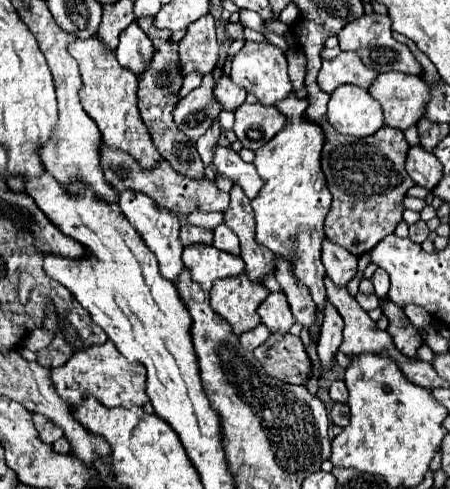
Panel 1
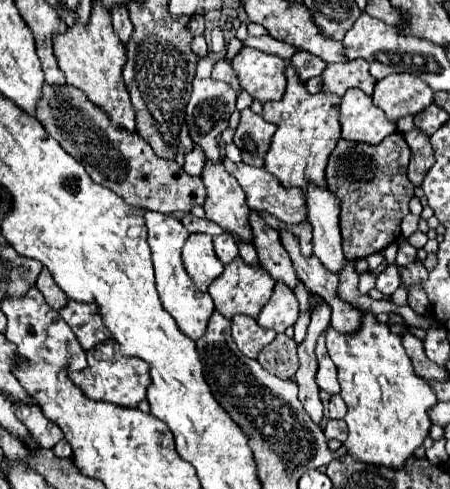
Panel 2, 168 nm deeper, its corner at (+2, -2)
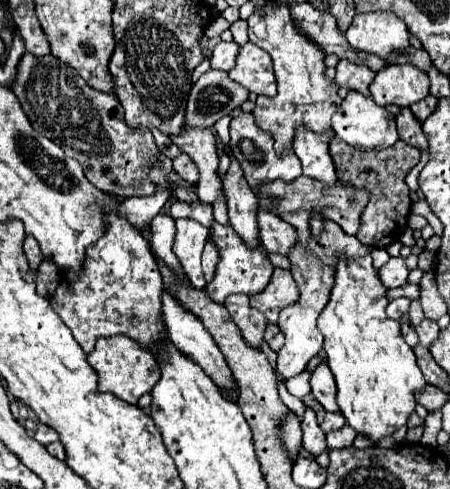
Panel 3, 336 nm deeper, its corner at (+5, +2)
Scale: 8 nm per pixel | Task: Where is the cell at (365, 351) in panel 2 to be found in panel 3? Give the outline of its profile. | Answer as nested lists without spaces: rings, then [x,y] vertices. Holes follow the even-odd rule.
[[[364,255],[360,259],[340,259],[336,265],[336,283],[330,301],[318,317],[318,329],[324,335],[326,361],[338,387],[338,407],[346,417],[346,423],[372,445],[378,445],[380,439],[390,437],[396,429],[408,423],[410,415],[416,411],[416,391],[428,385],[416,365],[412,347],[408,347],[400,335],[400,323],[386,317],[386,305],[386,287],[380,283],[378,273],[372,267],[372,257]]]

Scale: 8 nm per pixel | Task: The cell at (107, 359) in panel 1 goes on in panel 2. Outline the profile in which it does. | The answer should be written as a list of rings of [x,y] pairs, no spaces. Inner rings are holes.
[[[115,345],[115,355],[109,361],[95,359],[94,349],[89,350],[89,366],[81,372],[69,374],[69,378],[79,387],[83,387],[85,395],[93,401],[111,401],[123,407],[137,407],[145,399],[145,391],[151,385],[149,365],[137,357],[125,357]]]

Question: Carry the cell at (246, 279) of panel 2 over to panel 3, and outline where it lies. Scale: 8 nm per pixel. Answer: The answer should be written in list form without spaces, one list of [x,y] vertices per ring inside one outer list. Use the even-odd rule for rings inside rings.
[[[220,223],[212,225],[210,235],[220,247],[220,263],[216,265],[214,279],[206,285],[206,293],[210,295],[210,299],[214,299],[216,303],[224,303],[234,293],[242,293],[248,297],[262,293],[268,287],[272,279],[272,271],[274,271],[272,263],[268,261],[268,253],[262,249],[254,249],[254,251],[248,249],[246,243],[240,239],[240,235],[232,227],[224,227]]]

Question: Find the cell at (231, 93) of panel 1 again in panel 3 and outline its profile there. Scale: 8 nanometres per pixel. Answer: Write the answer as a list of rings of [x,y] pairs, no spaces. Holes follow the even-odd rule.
[[[232,41],[232,43],[218,43],[212,51],[212,57],[210,57],[210,63],[212,63],[212,69],[222,69],[222,71],[230,71],[236,63],[236,55],[238,55],[238,45]]]

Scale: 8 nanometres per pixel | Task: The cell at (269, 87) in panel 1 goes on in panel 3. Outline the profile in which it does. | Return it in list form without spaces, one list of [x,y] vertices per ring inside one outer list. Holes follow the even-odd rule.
[[[254,43],[240,47],[236,57],[236,67],[228,71],[230,79],[246,87],[250,93],[268,95],[276,93],[276,75],[272,69],[272,59]]]

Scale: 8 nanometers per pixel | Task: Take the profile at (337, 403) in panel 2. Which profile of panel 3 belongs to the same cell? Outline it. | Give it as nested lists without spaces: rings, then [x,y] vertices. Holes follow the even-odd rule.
[[[328,411],[320,427],[322,427],[324,433],[328,433],[328,431],[332,431],[332,429],[340,429],[344,423],[346,423],[346,419],[342,419],[342,413],[330,413],[330,411]]]

